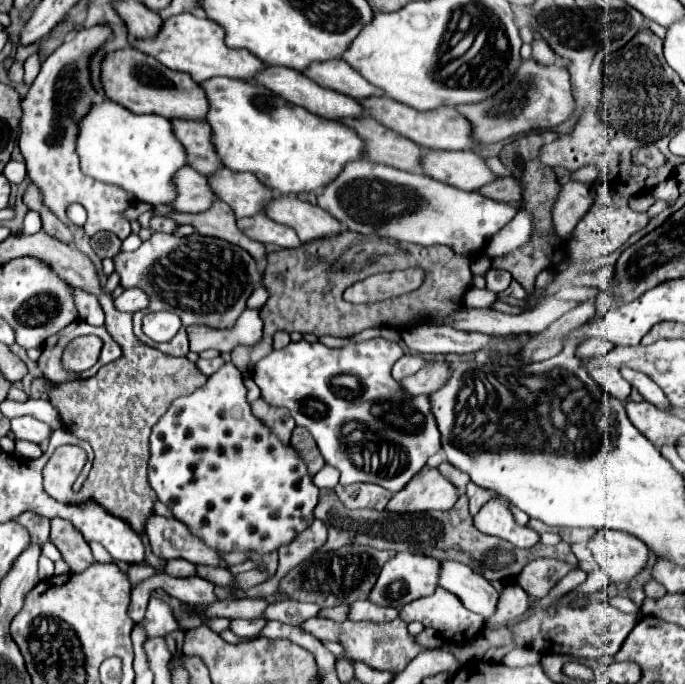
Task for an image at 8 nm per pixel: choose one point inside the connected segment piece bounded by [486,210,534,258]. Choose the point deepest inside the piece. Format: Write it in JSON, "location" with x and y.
{"location":[518,232]}

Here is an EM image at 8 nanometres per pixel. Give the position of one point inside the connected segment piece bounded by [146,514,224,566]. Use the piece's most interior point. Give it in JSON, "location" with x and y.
{"location":[169,538]}

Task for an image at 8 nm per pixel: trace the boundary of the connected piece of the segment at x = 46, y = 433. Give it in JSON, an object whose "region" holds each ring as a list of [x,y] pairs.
{"region":[[[20,416],[10,420],[10,434],[14,440],[28,440],[28,442],[40,444],[44,438],[50,438],[52,430],[48,424],[32,416]]]}

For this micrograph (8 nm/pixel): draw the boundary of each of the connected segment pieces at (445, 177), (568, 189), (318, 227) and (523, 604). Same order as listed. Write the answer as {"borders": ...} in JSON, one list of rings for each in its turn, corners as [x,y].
{"borders":[[[[426,150],[422,156],[422,172],[434,180],[446,182],[460,190],[478,190],[496,176],[488,170],[484,160],[472,150],[440,152]]],[[[566,182],[560,188],[560,196],[552,208],[552,228],[562,240],[568,240],[576,224],[592,206],[594,198],[590,194],[590,186],[582,182]]],[[[276,196],[276,200],[268,204],[266,216],[278,224],[290,226],[302,242],[342,232],[340,222],[324,212],[318,204],[310,204],[290,196]]],[[[506,586],[500,592],[500,604],[488,622],[492,624],[492,628],[504,628],[510,620],[522,616],[526,610],[528,610],[528,594],[522,592],[520,586]]]]}

